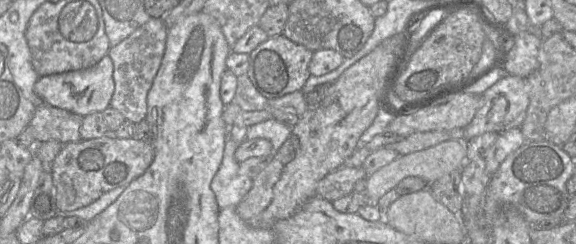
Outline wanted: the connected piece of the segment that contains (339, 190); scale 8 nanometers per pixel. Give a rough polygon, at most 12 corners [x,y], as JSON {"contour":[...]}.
{"contour":[[341,166],[319,181],[316,195],[348,196],[366,177],[362,166]]}

